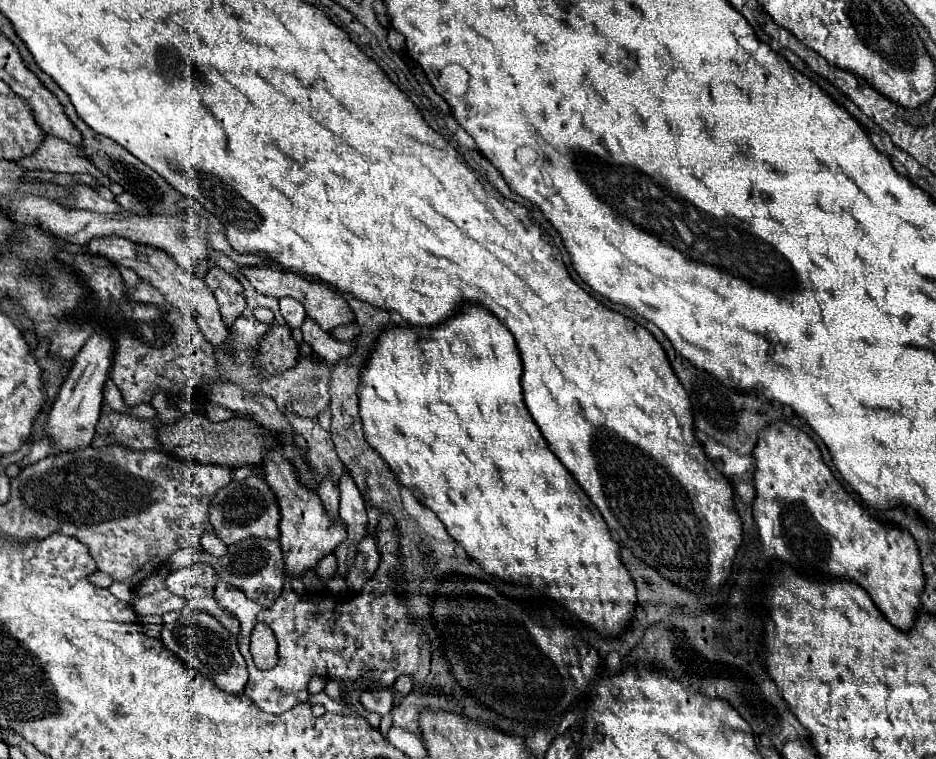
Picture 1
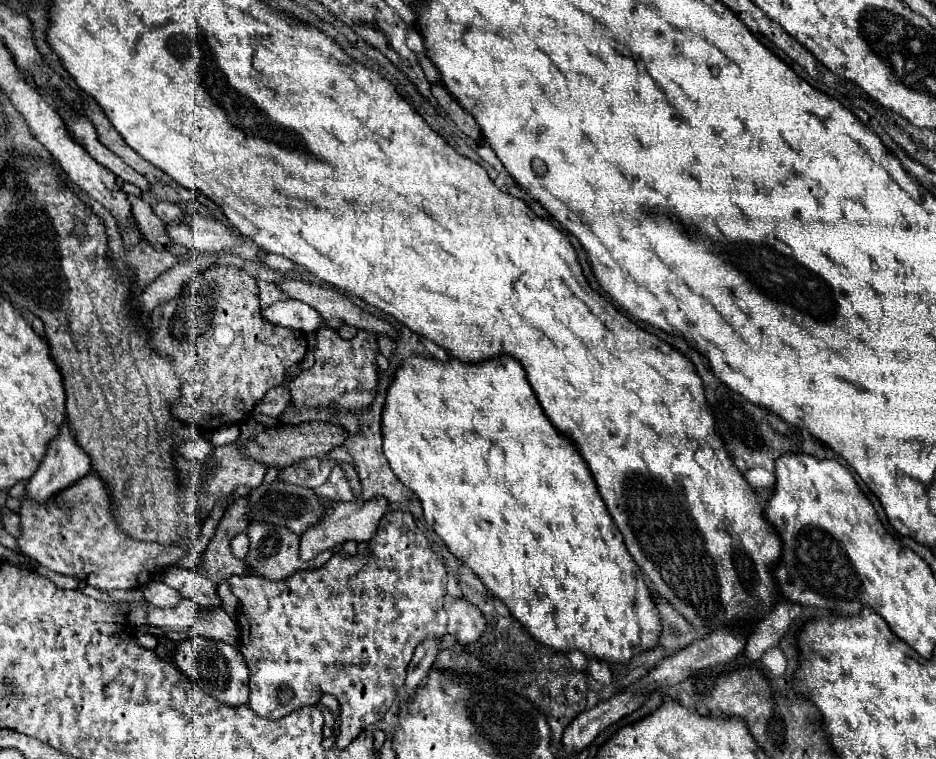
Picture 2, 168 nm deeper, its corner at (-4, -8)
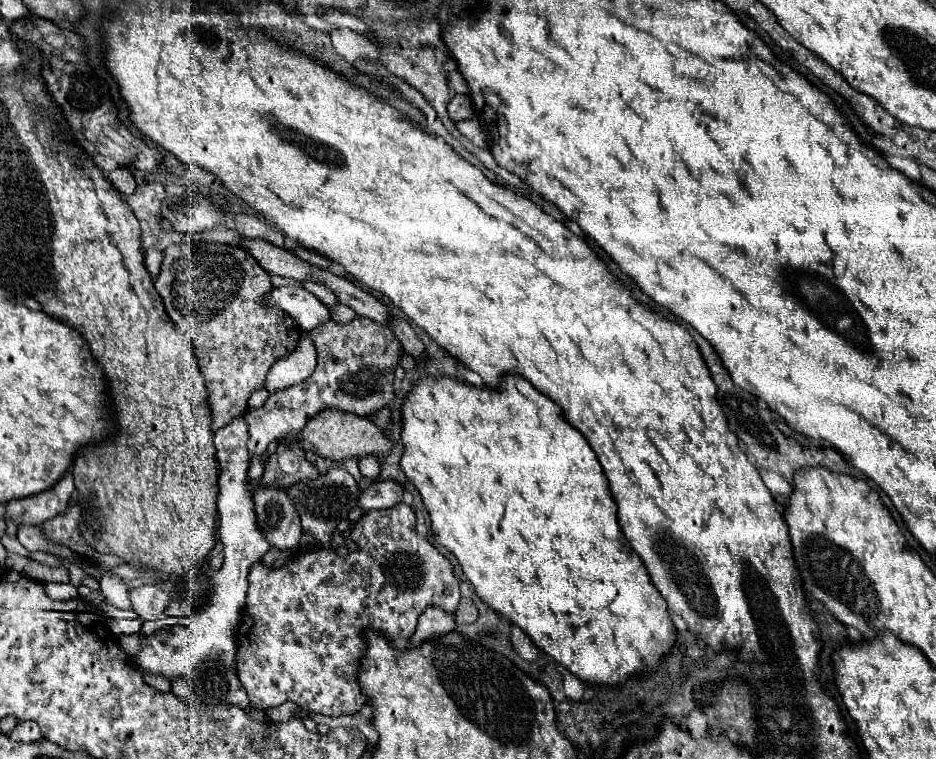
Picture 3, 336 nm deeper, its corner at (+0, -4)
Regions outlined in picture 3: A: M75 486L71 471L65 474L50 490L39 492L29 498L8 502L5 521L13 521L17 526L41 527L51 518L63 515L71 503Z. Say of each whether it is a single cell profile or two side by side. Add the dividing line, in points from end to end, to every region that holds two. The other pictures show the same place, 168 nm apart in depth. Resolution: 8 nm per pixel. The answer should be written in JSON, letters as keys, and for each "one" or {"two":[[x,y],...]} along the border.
{"A":"one"}

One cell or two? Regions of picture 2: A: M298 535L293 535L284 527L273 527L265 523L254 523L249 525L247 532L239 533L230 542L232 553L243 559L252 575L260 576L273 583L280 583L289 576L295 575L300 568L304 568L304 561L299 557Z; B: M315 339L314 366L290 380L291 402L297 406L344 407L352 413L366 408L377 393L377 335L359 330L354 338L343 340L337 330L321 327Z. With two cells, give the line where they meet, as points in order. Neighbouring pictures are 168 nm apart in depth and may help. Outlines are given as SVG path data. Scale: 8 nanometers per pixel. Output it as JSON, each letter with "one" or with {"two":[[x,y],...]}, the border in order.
{"A":{"two":[[244,533],[248,538],[248,546],[243,558]]},"B":"one"}

